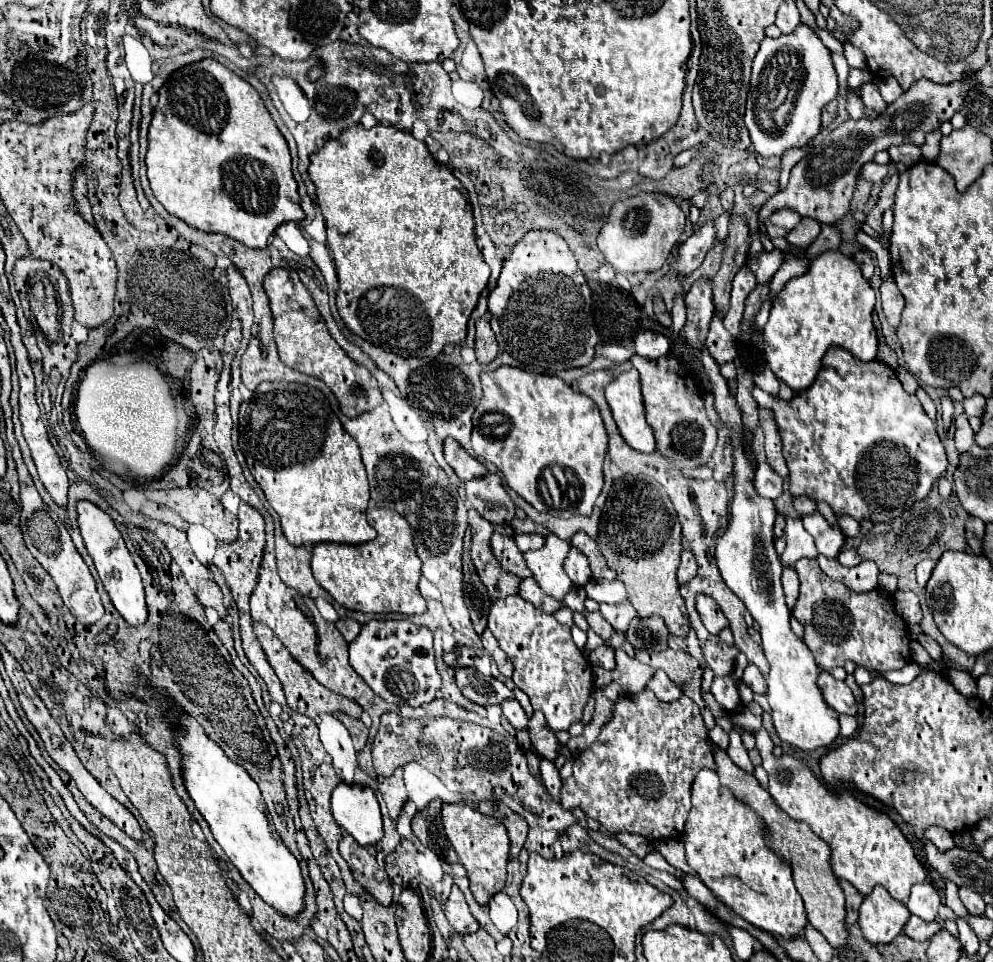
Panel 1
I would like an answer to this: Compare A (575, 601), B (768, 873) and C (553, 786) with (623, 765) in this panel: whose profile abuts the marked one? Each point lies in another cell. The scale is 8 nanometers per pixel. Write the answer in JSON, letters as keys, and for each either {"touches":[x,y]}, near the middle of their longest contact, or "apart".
{"A":"apart","B":{"touches":[690,796]},"C":{"touches":[561,790]}}

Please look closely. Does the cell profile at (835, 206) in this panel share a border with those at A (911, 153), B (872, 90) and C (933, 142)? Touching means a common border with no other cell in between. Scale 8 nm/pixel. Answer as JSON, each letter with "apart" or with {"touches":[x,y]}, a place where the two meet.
{"A":{"touches":[904,143]},"B":{"touches":[884,111]},"C":{"touches":[927,134]}}

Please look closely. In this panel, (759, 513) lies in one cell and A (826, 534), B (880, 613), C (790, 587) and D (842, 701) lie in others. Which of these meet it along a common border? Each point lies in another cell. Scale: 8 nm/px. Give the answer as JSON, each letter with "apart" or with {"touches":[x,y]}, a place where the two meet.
{"A":"apart","B":{"touches":[812,654]},"C":{"touches":[783,591]},"D":{"touches":[823,696]}}

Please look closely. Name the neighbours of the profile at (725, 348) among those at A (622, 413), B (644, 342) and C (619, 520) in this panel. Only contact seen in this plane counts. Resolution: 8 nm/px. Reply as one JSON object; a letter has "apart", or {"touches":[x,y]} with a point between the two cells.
{"A":"apart","B":"apart","C":"apart"}

